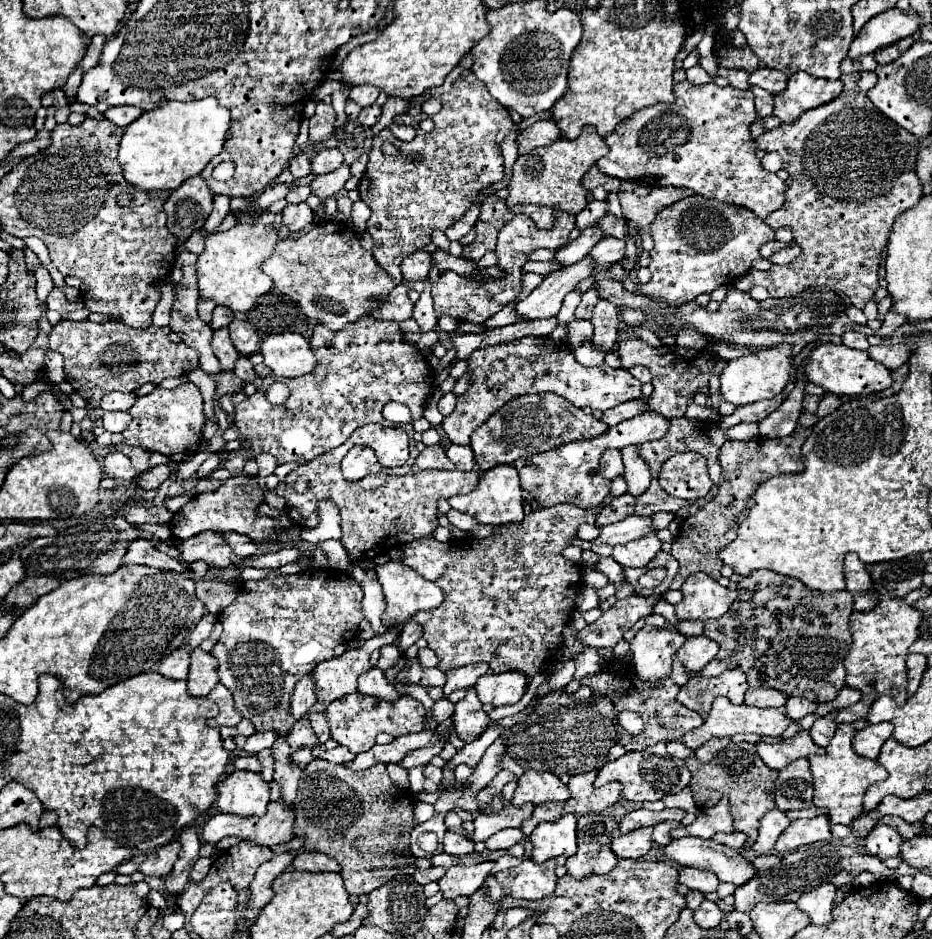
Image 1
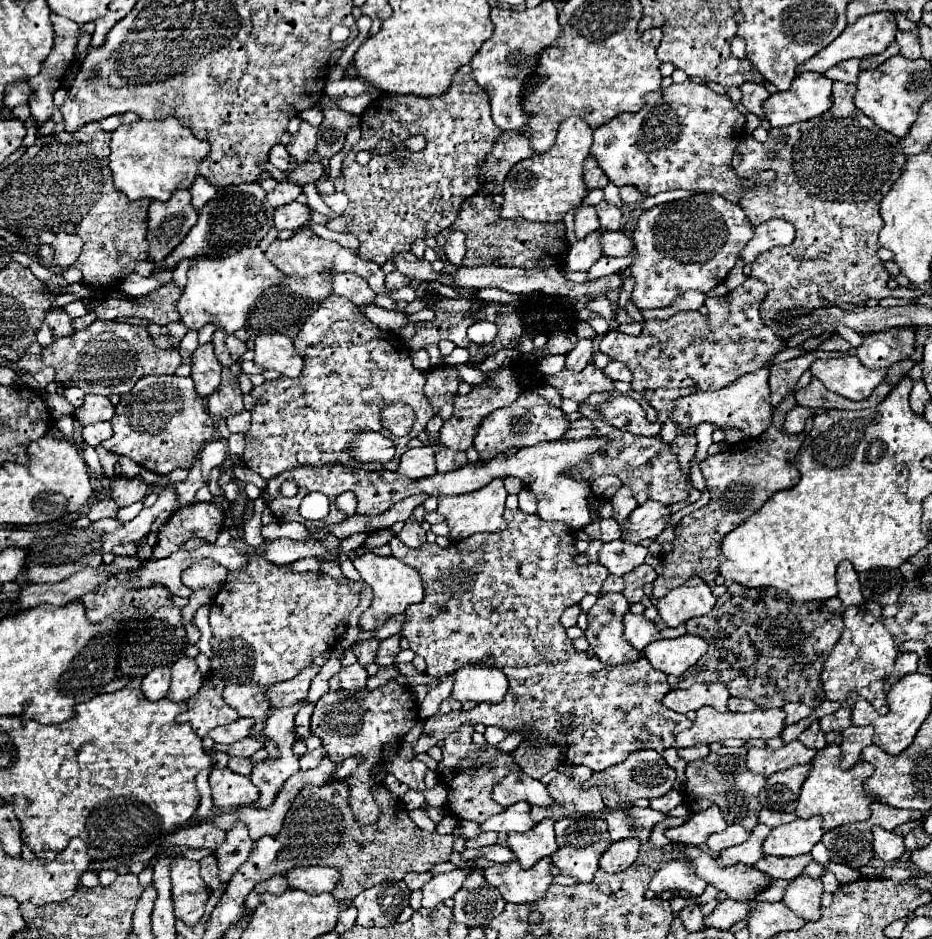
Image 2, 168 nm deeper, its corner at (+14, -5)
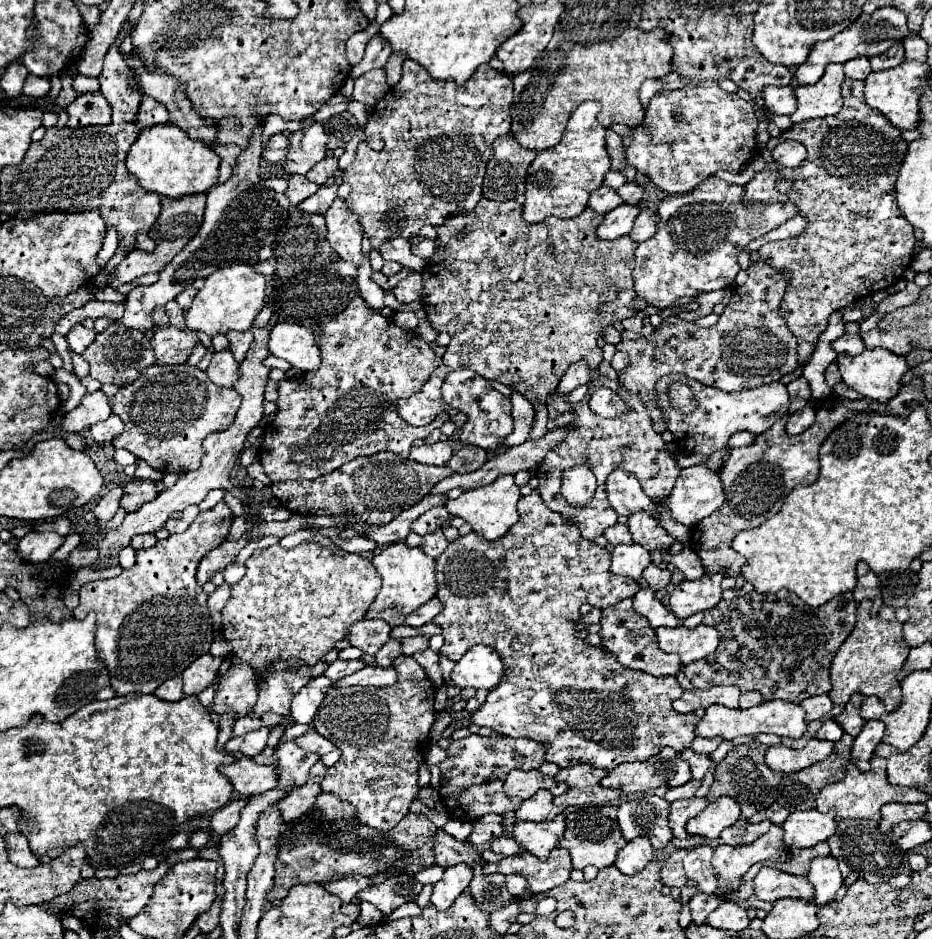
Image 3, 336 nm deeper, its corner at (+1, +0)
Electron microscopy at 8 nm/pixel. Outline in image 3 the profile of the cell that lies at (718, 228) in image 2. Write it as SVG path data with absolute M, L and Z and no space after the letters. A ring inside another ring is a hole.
M710 176L692 192L668 194L660 202L658 232L654 234L654 238L638 244L634 252L636 268L632 276L634 276L636 292L642 300L648 300L652 306L666 308L666 306L674 306L674 302L678 302L680 298L732 286L736 274L740 272L738 252L744 250L754 238L760 238L762 234L778 228L780 224L784 224L788 218L796 214L796 208L790 204L788 206L784 204L744 204L742 194L744 194L744 186L728 184L716 176Z

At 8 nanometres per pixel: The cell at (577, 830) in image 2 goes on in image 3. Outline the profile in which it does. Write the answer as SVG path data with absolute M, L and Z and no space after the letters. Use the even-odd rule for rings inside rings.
M594 806L594 808L570 812L566 816L566 832L560 838L558 846L570 852L572 866L578 870L584 870L588 864L594 864L596 868L606 868L614 864L618 850L626 846L626 840L616 820L616 806Z

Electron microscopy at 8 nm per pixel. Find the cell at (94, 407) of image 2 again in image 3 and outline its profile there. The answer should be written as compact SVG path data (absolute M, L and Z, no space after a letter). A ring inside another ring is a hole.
M98 390L98 392L86 394L82 398L82 402L74 410L70 410L68 414L64 414L62 422L56 428L48 426L46 430L56 430L58 436L66 436L66 434L72 434L72 432L80 432L84 428L90 428L92 424L108 418L110 412L112 410L108 406L108 396Z

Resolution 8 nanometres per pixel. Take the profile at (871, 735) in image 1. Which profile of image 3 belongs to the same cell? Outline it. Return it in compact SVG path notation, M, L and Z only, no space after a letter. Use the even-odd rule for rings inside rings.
M868 720L864 724L862 732L856 736L856 740L852 744L852 762L858 766L858 770L862 770L862 772L868 770L870 756L874 754L882 736L884 736L884 722Z

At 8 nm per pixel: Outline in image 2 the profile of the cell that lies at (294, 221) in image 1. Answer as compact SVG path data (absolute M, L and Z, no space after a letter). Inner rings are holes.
M293 201L289 205L283 205L283 207L275 209L273 223L275 223L277 229L291 229L291 231L295 231L295 229L299 229L299 227L303 227L307 223L309 213L311 213L311 209L307 205L301 205L301 203Z

